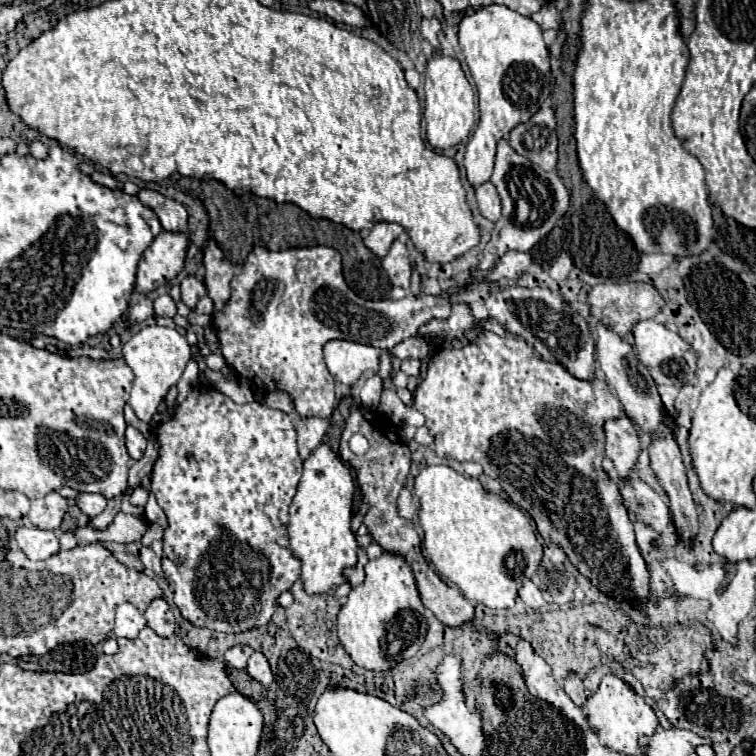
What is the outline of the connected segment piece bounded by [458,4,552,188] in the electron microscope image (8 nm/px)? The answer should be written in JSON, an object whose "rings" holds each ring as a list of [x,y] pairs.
{"rings":[[[492,4],[466,16],[458,38],[480,98],[480,120],[464,156],[466,178],[476,188],[492,176],[498,140],[508,138],[512,128],[528,122],[546,102],[552,92],[552,74],[540,26],[506,6]]]}

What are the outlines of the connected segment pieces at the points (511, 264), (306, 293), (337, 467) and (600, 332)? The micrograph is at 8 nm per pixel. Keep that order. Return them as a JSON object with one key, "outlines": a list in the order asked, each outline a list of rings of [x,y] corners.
{"outlines":[[[[510,250],[510,252],[506,252],[504,256],[500,256],[500,258],[496,260],[496,264],[494,264],[492,270],[488,270],[486,282],[496,284],[496,282],[502,280],[502,278],[520,280],[530,264],[532,264],[532,256],[530,256],[528,252]]],[[[314,246],[314,248],[290,248],[280,252],[270,252],[266,248],[254,248],[238,276],[232,278],[230,288],[232,296],[230,302],[222,312],[218,312],[212,320],[214,328],[218,330],[218,340],[222,346],[222,354],[236,370],[236,374],[254,374],[262,380],[266,390],[284,390],[292,396],[296,410],[308,418],[328,418],[332,416],[336,404],[336,382],[330,376],[322,348],[330,340],[352,340],[358,344],[368,344],[382,350],[392,350],[396,344],[404,342],[418,334],[420,326],[428,324],[430,320],[446,320],[450,316],[450,294],[472,286],[476,278],[468,278],[466,282],[458,282],[454,288],[440,292],[438,296],[432,294],[408,294],[402,300],[358,300],[358,296],[348,288],[342,276],[342,262],[340,254],[328,246]]],[[[320,444],[316,450],[310,454],[308,460],[304,460],[304,472],[298,484],[298,492],[290,504],[290,524],[288,524],[288,534],[290,534],[290,548],[294,558],[302,562],[302,584],[308,594],[326,594],[332,588],[340,586],[346,582],[344,570],[354,568],[356,564],[356,538],[350,530],[350,520],[352,520],[352,496],[354,496],[354,480],[350,476],[350,470],[342,464],[340,458],[330,450],[330,446]]],[[[598,322],[596,324],[596,336],[598,336],[598,362],[600,362],[602,374],[606,376],[606,382],[618,394],[618,398],[620,398],[620,402],[624,406],[624,412],[638,426],[642,426],[644,432],[654,434],[658,430],[658,424],[660,424],[660,418],[662,418],[662,412],[660,412],[662,402],[660,402],[660,396],[656,392],[656,384],[650,378],[650,372],[646,368],[638,368],[640,360],[634,354],[634,348],[624,338],[614,334],[608,324]]]]}

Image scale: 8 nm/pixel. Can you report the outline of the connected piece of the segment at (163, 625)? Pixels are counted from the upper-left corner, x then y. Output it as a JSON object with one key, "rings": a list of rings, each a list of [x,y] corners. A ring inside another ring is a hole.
{"rings":[[[156,598],[150,602],[148,610],[144,612],[144,618],[148,626],[158,636],[172,636],[174,634],[174,614],[164,598]]]}

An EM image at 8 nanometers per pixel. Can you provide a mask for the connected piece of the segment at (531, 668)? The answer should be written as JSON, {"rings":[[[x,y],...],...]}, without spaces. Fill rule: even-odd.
{"rings":[[[506,634],[506,636],[498,636],[498,638],[504,640],[514,650],[514,658],[518,656],[518,664],[522,666],[526,686],[528,686],[528,690],[534,698],[546,700],[552,706],[556,706],[558,710],[562,710],[582,732],[592,730],[590,724],[588,724],[588,718],[582,712],[582,708],[576,706],[568,698],[568,694],[562,690],[562,686],[552,678],[552,668],[540,656],[536,656],[532,652],[528,642],[522,642],[514,634]]]}

